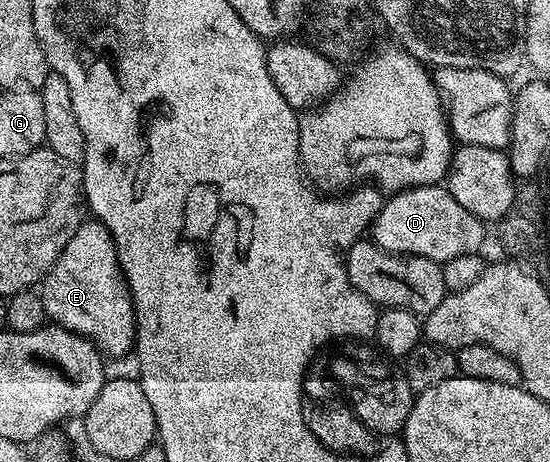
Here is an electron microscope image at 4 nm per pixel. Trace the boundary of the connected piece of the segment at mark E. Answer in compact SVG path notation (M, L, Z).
M83 221L76 233L72 233L68 245L64 245L60 257L42 280L40 294L47 316L57 326L74 335L83 335L98 346L103 356L131 354L134 346L134 302L130 296L130 287L122 275L122 266L118 263L116 245L112 241L109 229L103 223Z

